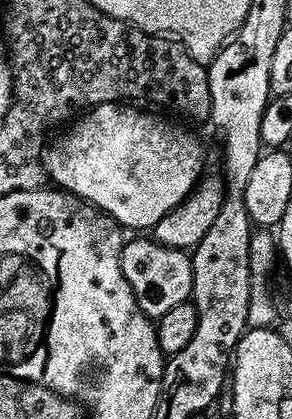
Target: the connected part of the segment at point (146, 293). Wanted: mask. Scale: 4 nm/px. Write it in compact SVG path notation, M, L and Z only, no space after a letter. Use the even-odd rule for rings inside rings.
M151 236L131 237L128 237L123 243L121 272L125 276L129 288L133 288L133 296L140 308L147 313L148 318L158 320L177 304L190 299L193 284L191 254L185 250L169 248L165 244L155 241Z

